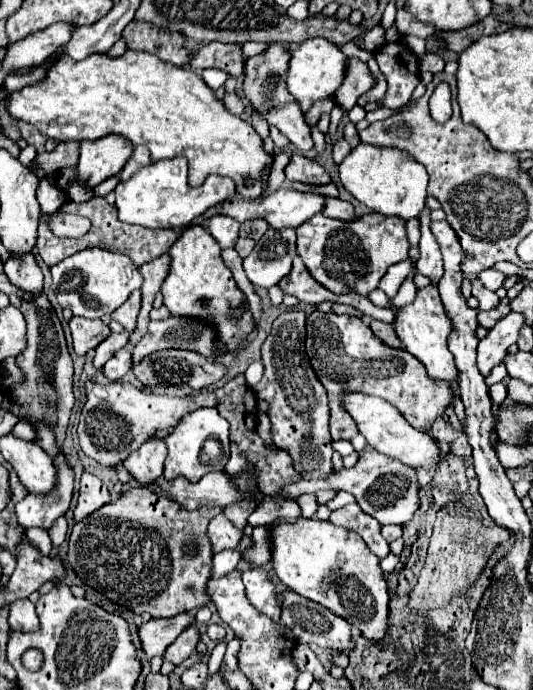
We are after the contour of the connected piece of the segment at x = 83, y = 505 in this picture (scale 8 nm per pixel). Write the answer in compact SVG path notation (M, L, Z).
M84 473L82 481L80 481L80 497L78 497L78 505L74 509L74 519L82 521L86 515L104 507L108 501L110 501L110 493L108 493L106 485L98 477Z

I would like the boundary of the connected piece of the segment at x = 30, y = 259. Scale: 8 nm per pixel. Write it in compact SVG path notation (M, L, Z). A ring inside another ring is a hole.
M34 255L24 257L10 257L4 263L4 273L8 275L10 283L30 295L42 293L42 271L36 265Z

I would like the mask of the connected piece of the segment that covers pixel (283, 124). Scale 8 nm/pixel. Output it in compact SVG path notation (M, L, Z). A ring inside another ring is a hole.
M290 101L290 103L284 103L284 105L278 105L278 107L272 107L268 113L266 113L266 121L274 127L278 127L288 139L290 143L306 153L314 147L312 143L312 137L310 137L310 127L306 125L304 121L304 115L300 111L300 107Z

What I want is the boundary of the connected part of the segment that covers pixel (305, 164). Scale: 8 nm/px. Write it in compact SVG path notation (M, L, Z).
M294 153L288 167L286 167L286 179L290 181L300 181L300 183L310 183L310 185L326 185L330 183L330 175L326 169L316 163L314 159L308 159L300 153Z

